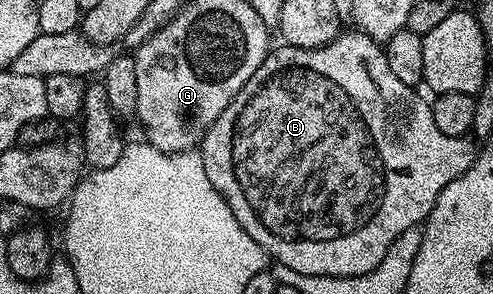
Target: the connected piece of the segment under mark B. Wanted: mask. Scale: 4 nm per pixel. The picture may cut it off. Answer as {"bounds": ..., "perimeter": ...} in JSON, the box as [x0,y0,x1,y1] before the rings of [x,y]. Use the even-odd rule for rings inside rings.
{"bounds":[201,30,477,276],"perimeter":[[[358,30],[340,31],[336,40],[330,40],[323,48],[295,48],[291,44],[283,44],[279,48],[272,47],[261,62],[261,66],[241,86],[241,90],[229,102],[229,106],[213,122],[211,129],[203,135],[201,155],[205,174],[209,182],[225,198],[229,210],[233,210],[233,218],[241,222],[245,234],[253,238],[267,253],[275,264],[289,266],[289,270],[297,270],[297,274],[313,274],[314,276],[360,276],[369,274],[385,258],[389,246],[409,226],[420,226],[433,210],[441,190],[453,182],[453,178],[463,176],[469,166],[473,166],[477,155],[477,144],[467,136],[443,136],[441,130],[435,128],[430,103],[418,96],[416,89],[410,84],[401,82],[389,67],[384,45],[380,41],[369,38]]]}

